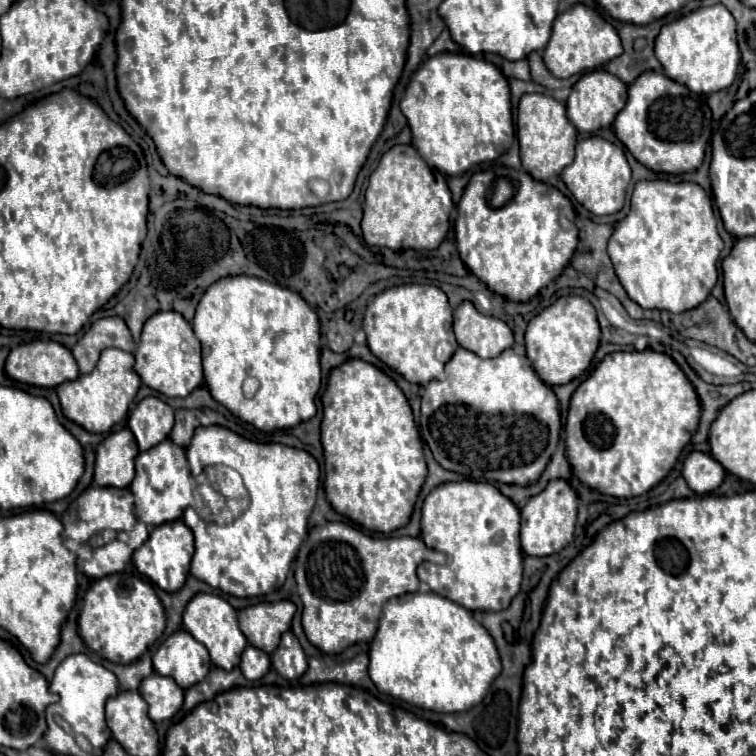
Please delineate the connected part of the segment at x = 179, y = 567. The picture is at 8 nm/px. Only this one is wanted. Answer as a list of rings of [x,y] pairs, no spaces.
[[[172,521],[170,525],[160,525],[152,529],[148,541],[134,551],[134,565],[136,569],[146,575],[152,583],[156,583],[160,589],[174,593],[178,591],[190,571],[190,561],[194,555],[194,533],[182,523],[182,521]]]

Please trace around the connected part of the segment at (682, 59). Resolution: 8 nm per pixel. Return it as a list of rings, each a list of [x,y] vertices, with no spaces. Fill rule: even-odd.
[[[724,5],[700,7],[668,25],[656,41],[656,57],[664,67],[666,77],[686,85],[692,93],[712,95],[730,87],[740,65],[740,49],[736,43],[736,21]]]

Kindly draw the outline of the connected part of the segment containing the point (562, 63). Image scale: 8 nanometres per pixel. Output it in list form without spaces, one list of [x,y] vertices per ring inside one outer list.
[[[574,5],[570,11],[564,11],[556,17],[550,45],[546,45],[544,49],[544,65],[554,77],[566,79],[580,71],[600,67],[618,55],[622,55],[622,45],[618,41],[616,29],[600,19],[592,9],[584,5]]]

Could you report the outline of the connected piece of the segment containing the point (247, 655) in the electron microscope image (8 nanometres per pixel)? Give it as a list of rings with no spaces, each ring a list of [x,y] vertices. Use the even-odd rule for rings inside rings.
[[[248,645],[242,653],[242,661],[240,661],[240,669],[244,673],[246,679],[260,679],[270,671],[270,655],[262,653],[260,649],[254,649],[252,645]]]

